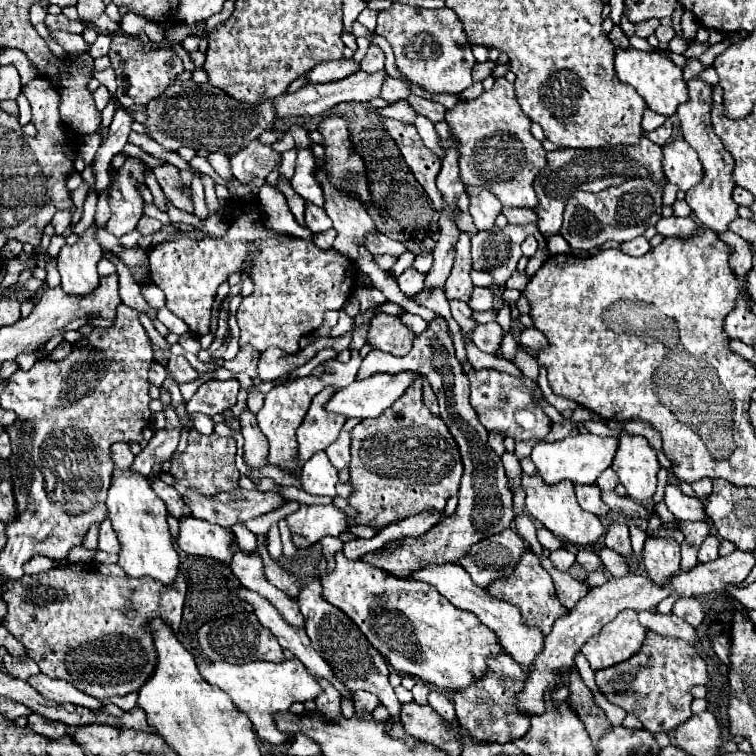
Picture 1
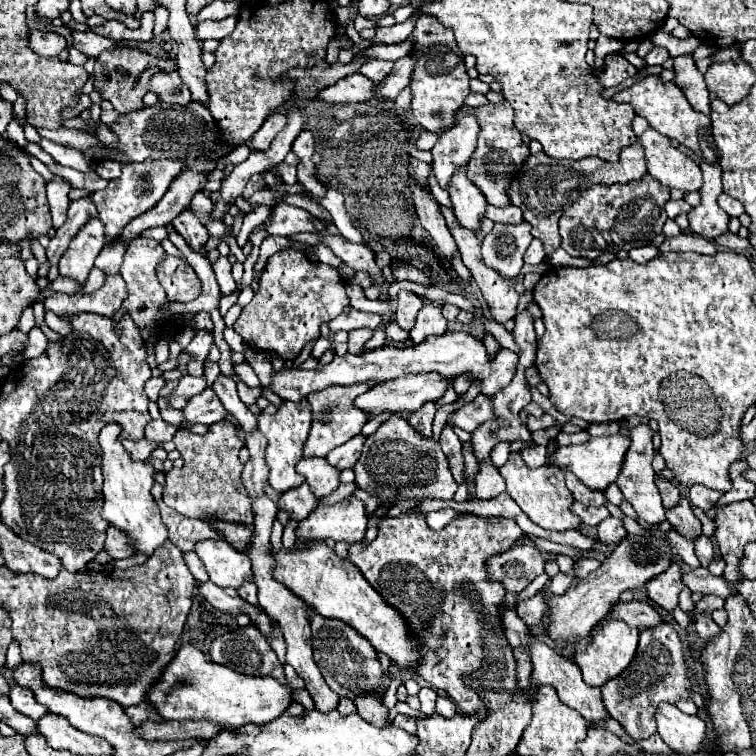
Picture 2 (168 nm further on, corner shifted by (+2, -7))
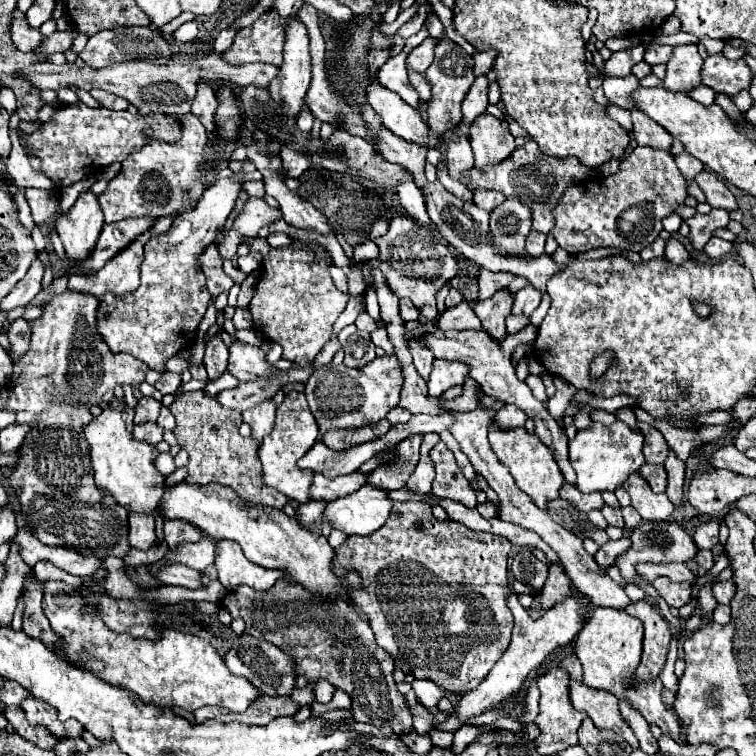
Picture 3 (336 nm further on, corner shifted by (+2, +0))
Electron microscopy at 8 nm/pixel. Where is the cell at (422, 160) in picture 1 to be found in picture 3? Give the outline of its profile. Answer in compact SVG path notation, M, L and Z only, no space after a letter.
M499 289L491 299L477 301L475 303L475 313L481 319L483 327L489 329L491 335L503 337L505 333L505 317L511 313L513 307L513 293L509 289Z

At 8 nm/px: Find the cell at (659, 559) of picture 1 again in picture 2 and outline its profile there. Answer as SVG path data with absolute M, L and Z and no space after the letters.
M675 562L669 566L667 572L659 574L651 582L647 582L649 598L667 612L673 612L679 606L679 592L681 590L683 590L681 568Z

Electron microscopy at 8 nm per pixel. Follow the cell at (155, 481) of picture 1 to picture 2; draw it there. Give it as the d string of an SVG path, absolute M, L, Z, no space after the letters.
M163 502L159 504L159 508L161 508L163 524L167 526L167 532L169 532L169 540L183 552L195 550L195 544L201 540L219 538L219 534L207 522L197 520L197 518L187 518L187 516L167 508Z

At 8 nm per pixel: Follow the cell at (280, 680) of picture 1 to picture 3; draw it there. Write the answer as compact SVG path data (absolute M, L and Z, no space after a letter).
M49 581L45 585L43 611L55 633L63 637L67 657L103 681L133 691L143 703L161 709L181 707L185 711L217 705L243 713L261 697L261 691L245 677L233 675L217 651L203 639L173 629L163 629L159 641L139 641L131 635L117 635L109 631L101 619L83 611L83 605L85 601L75 593L75 587L63 581Z

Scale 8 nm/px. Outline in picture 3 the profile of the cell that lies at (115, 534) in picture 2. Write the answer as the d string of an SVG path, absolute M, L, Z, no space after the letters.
M139 513L129 515L129 547L147 551L155 543L155 521L153 515L139 517Z

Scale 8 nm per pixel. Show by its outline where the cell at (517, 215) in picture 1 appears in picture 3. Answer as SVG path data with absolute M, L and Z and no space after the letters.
M475 191L475 205L485 209L485 211L493 211L495 207L499 207L505 201L503 193L499 191Z

